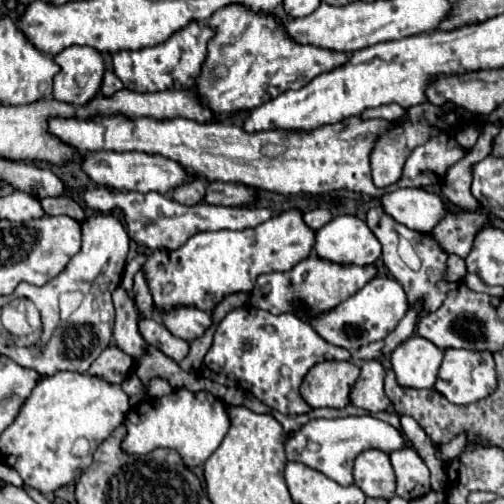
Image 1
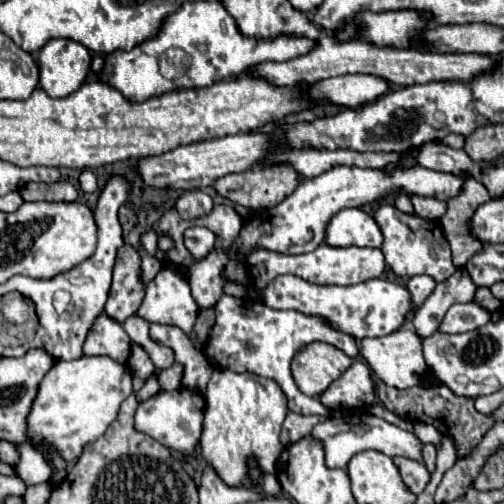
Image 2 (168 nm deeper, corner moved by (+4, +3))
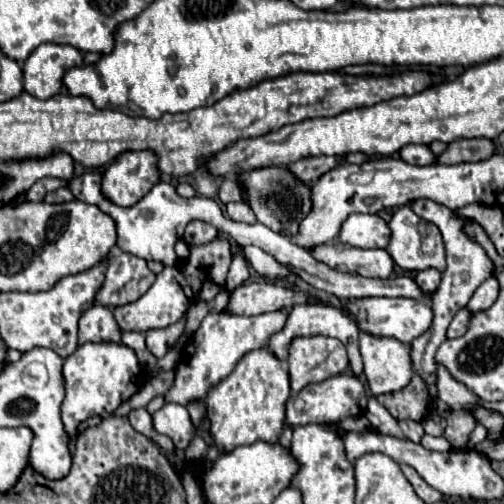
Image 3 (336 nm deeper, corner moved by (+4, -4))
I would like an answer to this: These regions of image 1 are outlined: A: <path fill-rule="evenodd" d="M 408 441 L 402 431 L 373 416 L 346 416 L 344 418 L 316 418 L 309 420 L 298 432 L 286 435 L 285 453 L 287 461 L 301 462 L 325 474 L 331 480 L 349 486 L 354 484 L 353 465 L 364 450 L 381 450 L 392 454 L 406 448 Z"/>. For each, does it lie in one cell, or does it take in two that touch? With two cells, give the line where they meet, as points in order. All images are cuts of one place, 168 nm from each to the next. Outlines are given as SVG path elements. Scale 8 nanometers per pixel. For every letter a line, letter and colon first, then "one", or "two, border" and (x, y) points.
A: one

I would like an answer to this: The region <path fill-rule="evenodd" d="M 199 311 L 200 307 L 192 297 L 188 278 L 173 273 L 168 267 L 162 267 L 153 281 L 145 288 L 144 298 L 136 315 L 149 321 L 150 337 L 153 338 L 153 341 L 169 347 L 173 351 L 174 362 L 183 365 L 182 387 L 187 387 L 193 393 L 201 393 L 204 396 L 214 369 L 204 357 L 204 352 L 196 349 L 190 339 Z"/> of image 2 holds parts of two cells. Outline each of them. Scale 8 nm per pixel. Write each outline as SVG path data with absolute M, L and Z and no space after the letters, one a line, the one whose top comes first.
M162 267L153 281L145 288L144 298L139 309L137 309L136 315L143 317L150 324L175 326L184 331L187 336L190 336L193 327L196 325L199 311L200 307L192 297L188 278L173 273L168 267Z
M151 323L150 337L169 347L173 351L174 362L183 365L182 387L204 396L214 369L204 357L204 352L193 346L190 336L175 326Z

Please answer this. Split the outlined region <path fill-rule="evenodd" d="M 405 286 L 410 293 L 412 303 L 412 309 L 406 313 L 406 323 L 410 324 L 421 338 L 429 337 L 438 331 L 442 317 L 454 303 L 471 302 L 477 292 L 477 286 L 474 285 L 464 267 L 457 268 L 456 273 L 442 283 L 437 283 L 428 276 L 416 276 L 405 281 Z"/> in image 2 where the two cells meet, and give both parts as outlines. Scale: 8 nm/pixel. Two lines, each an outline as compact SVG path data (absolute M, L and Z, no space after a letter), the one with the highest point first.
M464 267L457 268L449 280L437 283L433 293L415 313L410 326L421 338L429 337L438 331L442 317L454 303L471 302L475 298L477 286L466 273Z
M416 276L410 277L408 281L405 281L407 291L410 293L412 309L406 313L406 323L410 324L412 319L415 318L415 313L419 309L420 305L425 303L425 300L429 298L429 295L433 293L437 282L428 276Z

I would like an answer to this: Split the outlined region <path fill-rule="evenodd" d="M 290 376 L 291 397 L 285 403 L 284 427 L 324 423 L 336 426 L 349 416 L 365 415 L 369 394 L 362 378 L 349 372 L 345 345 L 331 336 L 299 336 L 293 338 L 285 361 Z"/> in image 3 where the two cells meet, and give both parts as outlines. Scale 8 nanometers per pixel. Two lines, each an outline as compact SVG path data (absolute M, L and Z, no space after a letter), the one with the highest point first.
M316 334L316 336L299 336L291 340L285 366L290 376L290 390L296 393L311 383L322 382L330 376L349 372L349 359L345 345L340 340Z
M352 372L342 373L322 380L322 382L306 385L300 392L292 393L285 403L284 427L296 428L304 424L324 423L336 426L349 416L365 415L369 394L362 378Z

